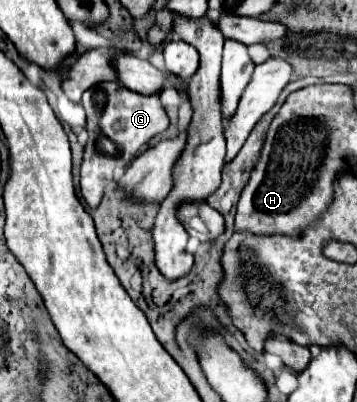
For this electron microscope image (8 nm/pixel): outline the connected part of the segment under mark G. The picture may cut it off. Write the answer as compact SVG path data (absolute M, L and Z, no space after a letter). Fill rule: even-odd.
M97 83L83 93L83 107L87 111L87 133L89 143L85 147L85 157L81 165L81 193L87 201L89 209L99 207L103 197L103 189L123 171L129 167L137 151L149 143L155 135L161 135L169 127L169 117L165 115L159 95L145 97L139 95L119 83ZM105 137L113 143L105 143Z

